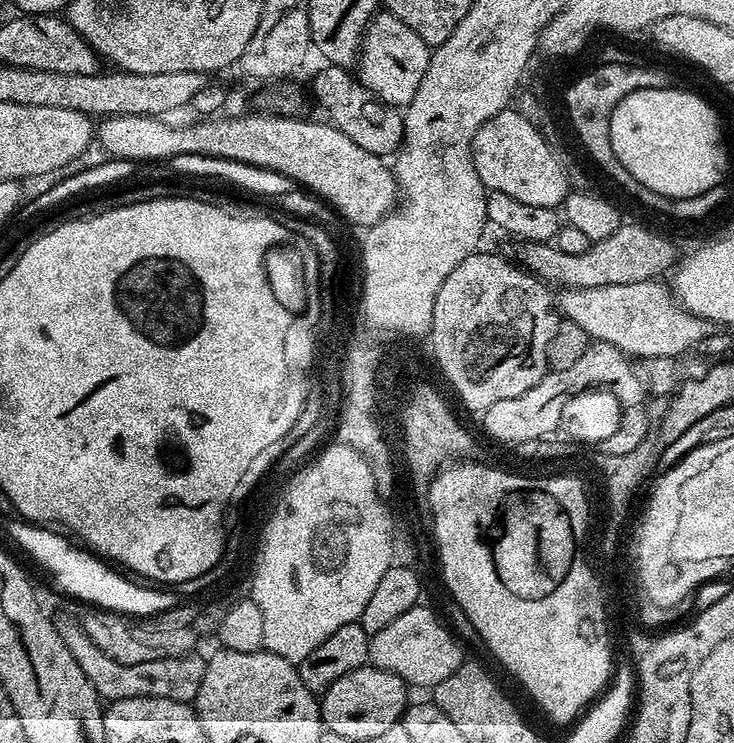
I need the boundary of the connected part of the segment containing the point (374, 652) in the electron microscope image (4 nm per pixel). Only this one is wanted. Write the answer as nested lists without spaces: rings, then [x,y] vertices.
[[[424,607],[406,610],[406,614],[394,618],[390,626],[382,626],[382,630],[371,633],[368,659],[371,667],[394,674],[409,686],[417,684],[418,687],[428,690],[453,676],[460,668],[462,657],[455,638],[448,633],[447,626],[430,609]]]

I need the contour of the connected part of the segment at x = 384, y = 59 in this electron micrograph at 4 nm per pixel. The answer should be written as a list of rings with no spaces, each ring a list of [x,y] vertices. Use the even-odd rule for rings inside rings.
[[[380,10],[368,21],[364,39],[360,42],[358,79],[383,104],[403,109],[414,98],[423,75],[426,74],[431,56],[430,45],[422,42],[422,38],[418,38],[418,34],[414,34],[414,30],[406,26],[406,22],[394,18],[394,14],[386,10]]]

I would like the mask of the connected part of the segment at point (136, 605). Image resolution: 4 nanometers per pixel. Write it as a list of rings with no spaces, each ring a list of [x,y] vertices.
[[[24,520],[10,522],[6,526],[7,534],[22,548],[40,567],[51,576],[55,586],[64,594],[82,602],[90,603],[91,607],[119,613],[130,618],[145,618],[172,609],[178,603],[173,591],[157,588],[144,588],[112,570],[109,563],[94,555],[83,547],[76,548],[68,542],[59,531],[43,525]]]

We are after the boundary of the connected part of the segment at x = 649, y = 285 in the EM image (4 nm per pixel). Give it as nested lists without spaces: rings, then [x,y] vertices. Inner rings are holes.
[[[659,279],[626,282],[622,286],[569,288],[558,296],[558,308],[567,319],[582,326],[593,341],[609,344],[629,357],[683,357],[714,331],[711,320],[695,316],[677,300],[673,289]]]

